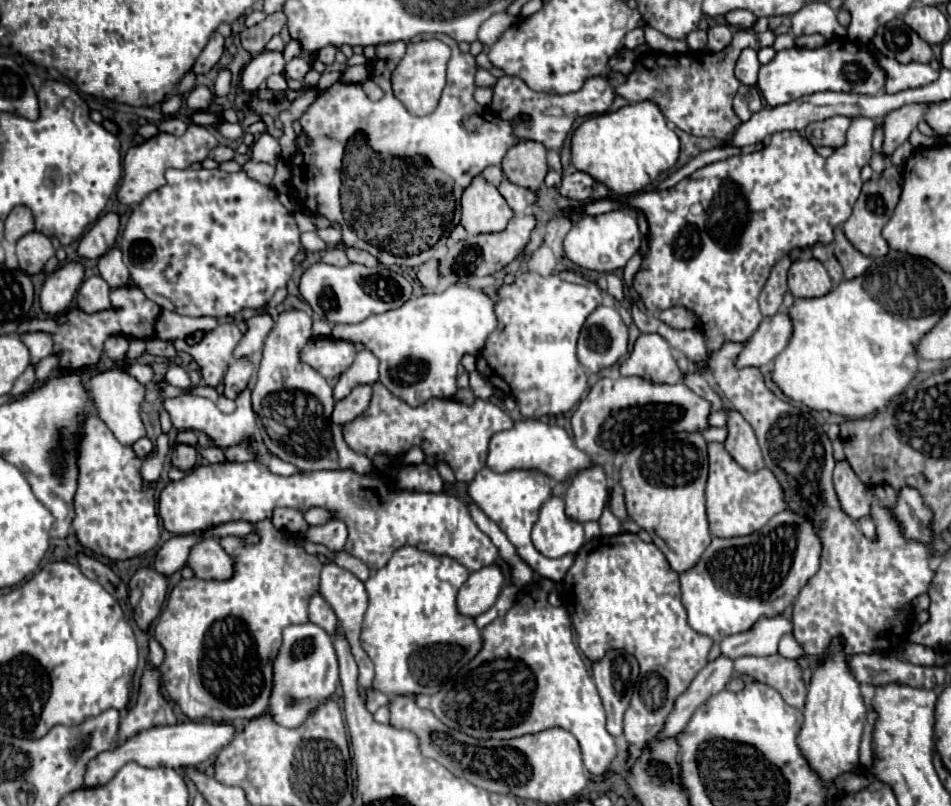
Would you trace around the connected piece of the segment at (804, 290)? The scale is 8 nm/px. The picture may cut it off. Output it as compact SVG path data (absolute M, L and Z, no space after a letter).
M796 260L788 270L788 286L794 298L818 298L832 290L830 276L820 260Z

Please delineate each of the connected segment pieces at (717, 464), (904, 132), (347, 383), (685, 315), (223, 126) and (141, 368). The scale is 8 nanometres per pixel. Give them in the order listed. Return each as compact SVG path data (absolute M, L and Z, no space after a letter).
M708 444L710 474L706 484L706 514L710 534L718 538L748 536L770 522L772 516L786 510L784 490L772 470L762 468L758 472L744 470L724 448L724 444Z
M908 104L904 108L898 108L896 112L890 112L884 118L884 142L882 142L882 156L888 160L892 152L908 140L910 132L918 126L924 112L916 108L916 104Z
M362 350L356 354L352 366L336 382L334 400L346 398L354 386L374 384L376 380L378 380L378 358L370 350Z
M674 306L674 308L668 308L660 314L660 320L666 322L668 326L672 328L694 328L696 326L696 318L692 312L688 312L686 308L682 306Z
M220 122L220 124L216 124L216 126L218 126L218 130L220 130L220 134L222 134L224 138L236 140L236 138L240 138L240 136L242 136L242 128L240 128L240 124L230 124L230 122Z
M130 364L130 366L126 368L126 372L128 372L130 376L134 376L136 380L142 380L142 384L146 384L146 382L150 382L150 380L154 378L150 366L146 366L146 364Z

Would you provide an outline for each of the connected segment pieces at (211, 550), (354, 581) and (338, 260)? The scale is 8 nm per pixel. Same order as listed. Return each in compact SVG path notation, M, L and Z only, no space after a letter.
M216 538L200 540L192 546L188 566L196 578L202 580L228 580L234 574L234 558L220 546Z
M334 562L326 564L322 568L322 574L320 574L320 596L330 604L330 608L334 610L334 614L338 616L338 622L344 630L344 634L348 636L348 642L352 646L352 654L356 658L356 664L358 664L358 672L360 672L360 686L364 686L368 690L368 696L366 696L366 704L368 704L368 710L370 712L376 712L380 706L388 706L390 704L390 696L378 692L372 688L372 680L374 680L374 664L372 660L368 658L368 654L362 650L360 646L360 630L362 630L362 616L366 612L366 606L368 606L368 594L366 594L366 588L364 588L364 582L358 580L352 572L336 566Z
M328 248L322 256L322 262L334 264L334 266L346 266L348 258L346 258L346 252L342 248Z

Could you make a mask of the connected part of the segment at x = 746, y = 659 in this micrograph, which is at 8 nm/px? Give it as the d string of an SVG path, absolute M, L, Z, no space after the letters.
M780 654L772 656L740 656L734 660L736 670L758 682L776 688L786 704L802 708L806 700L806 684L802 680L802 668L796 660L788 660Z

